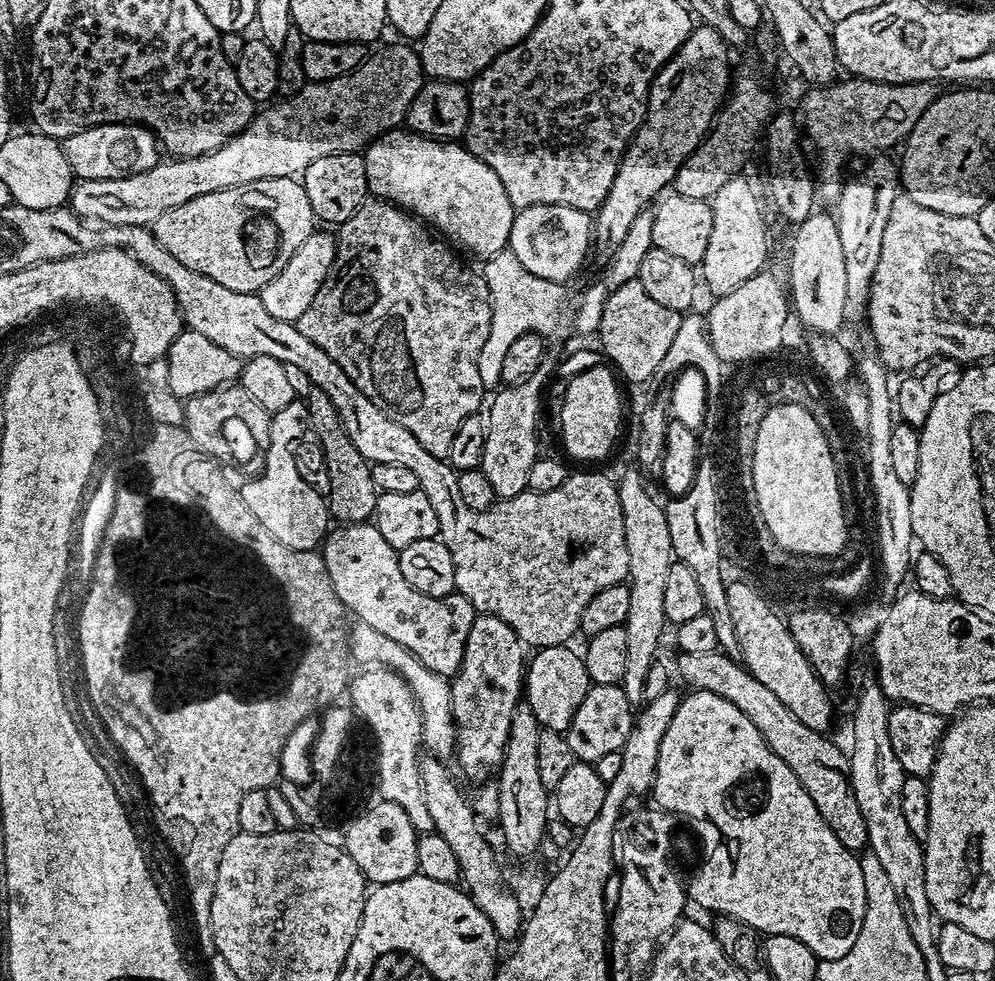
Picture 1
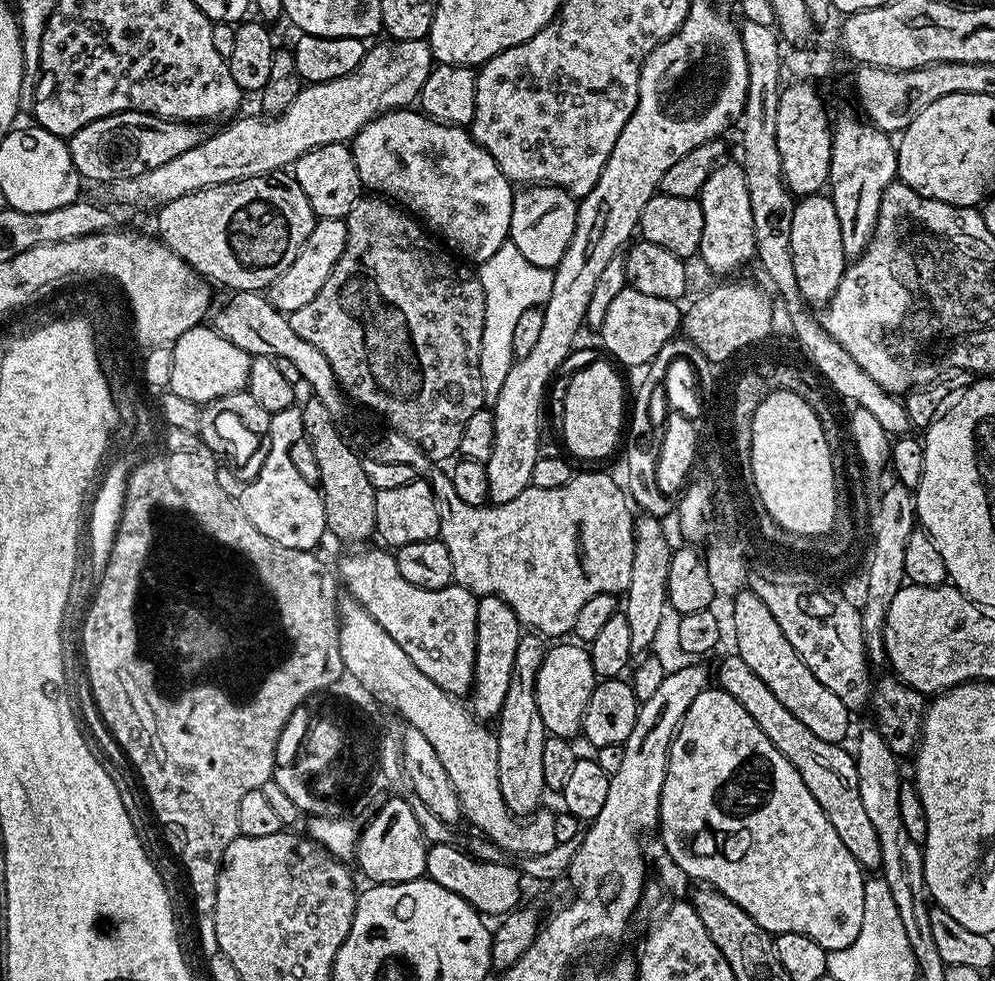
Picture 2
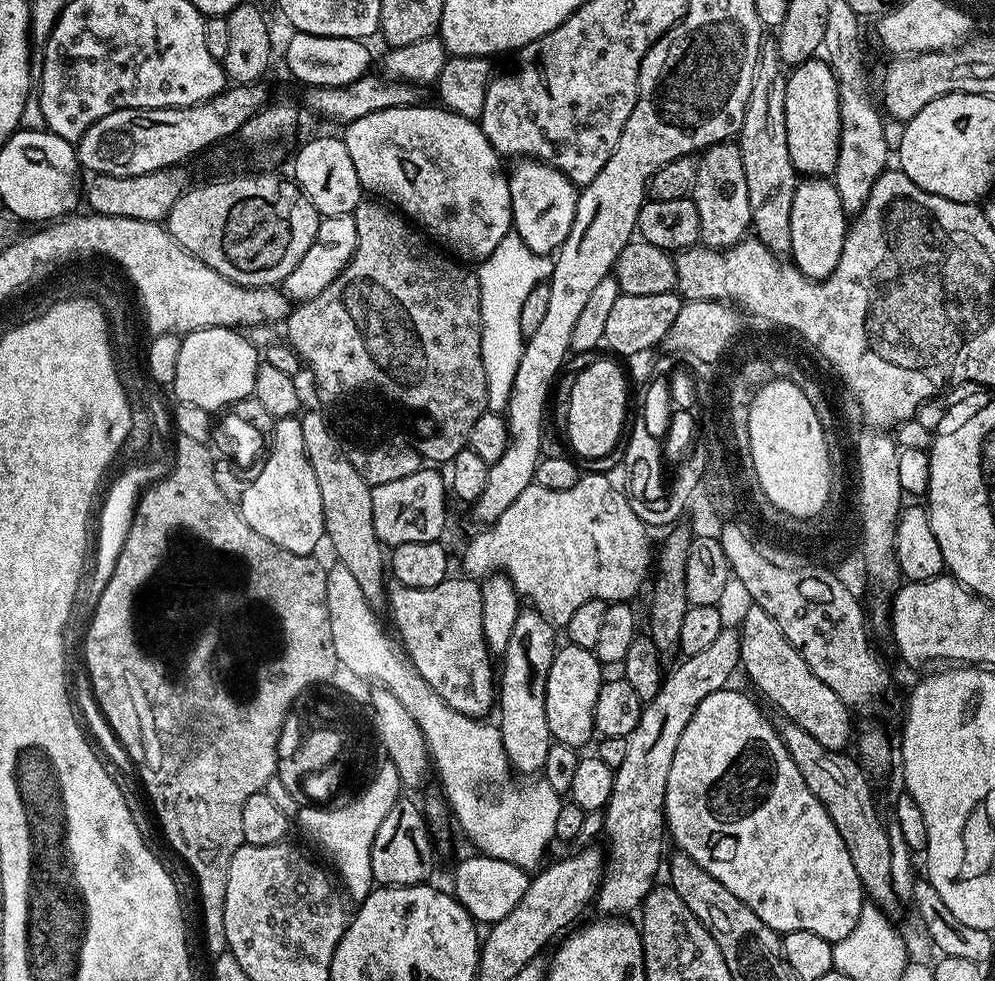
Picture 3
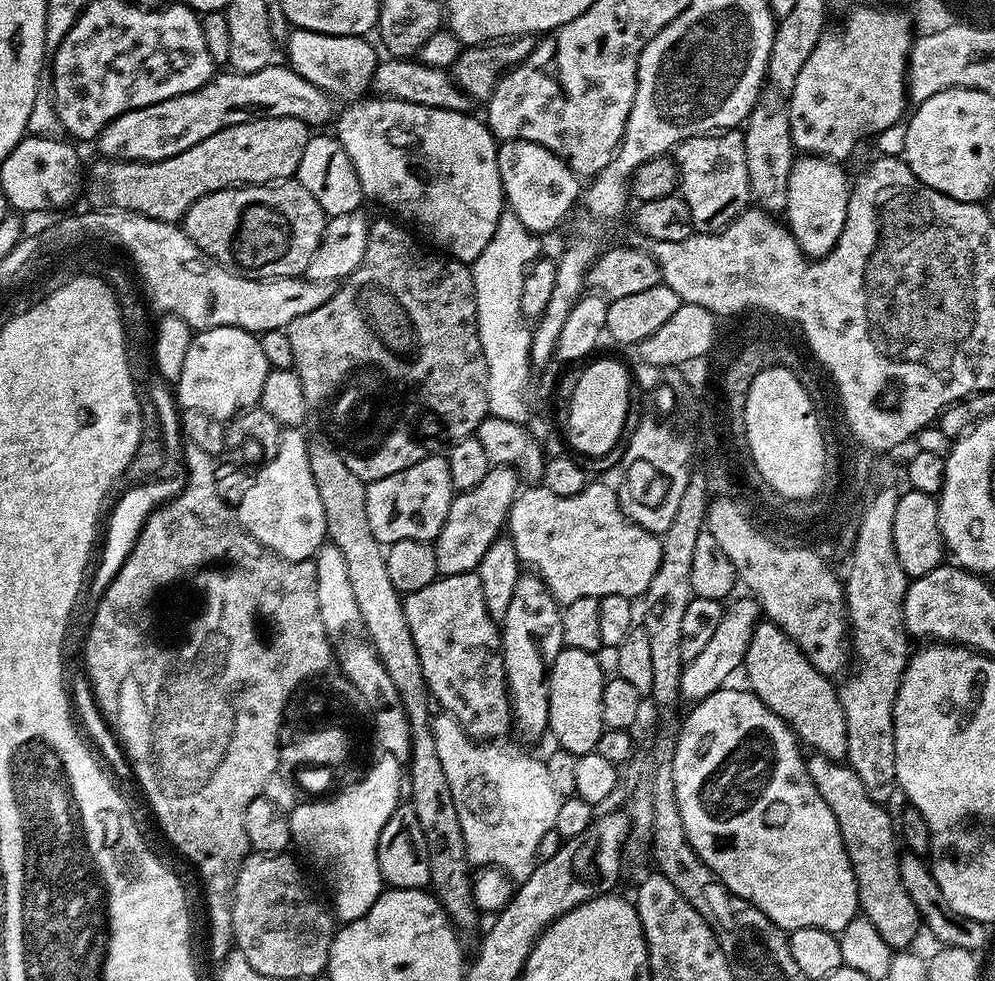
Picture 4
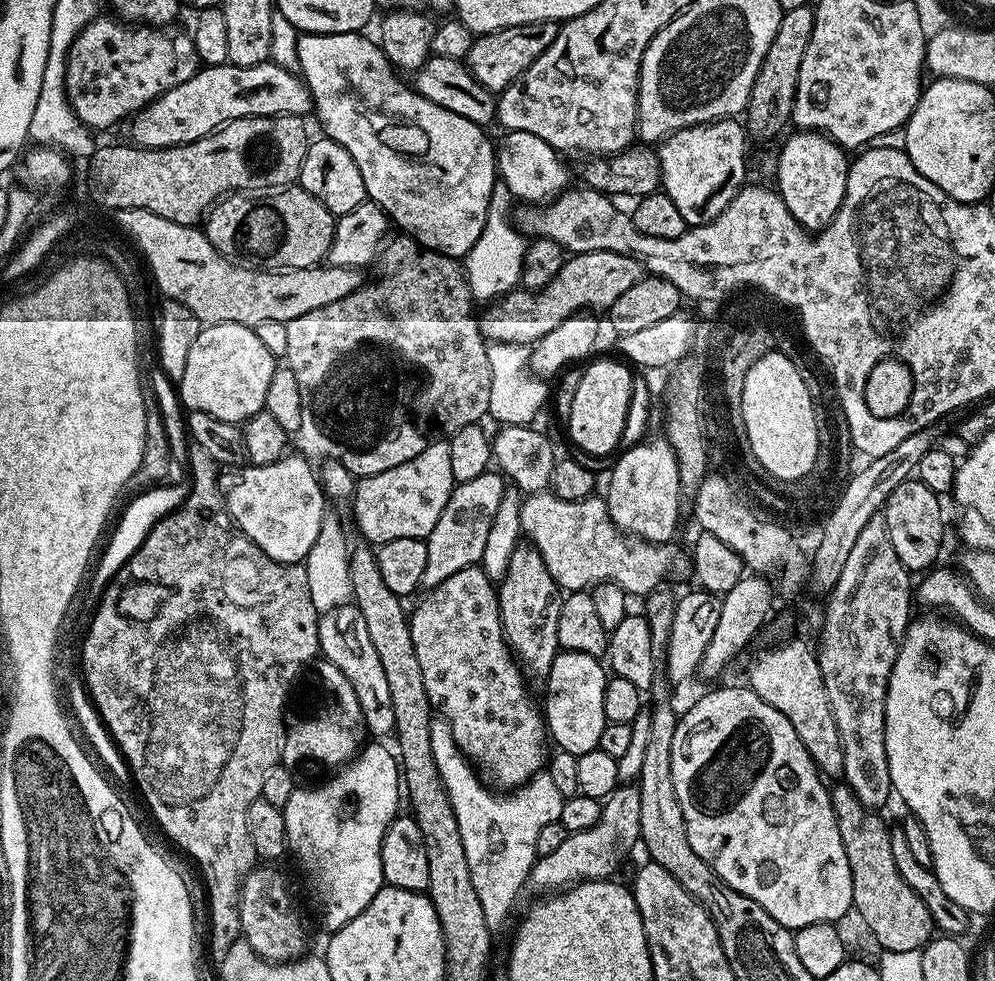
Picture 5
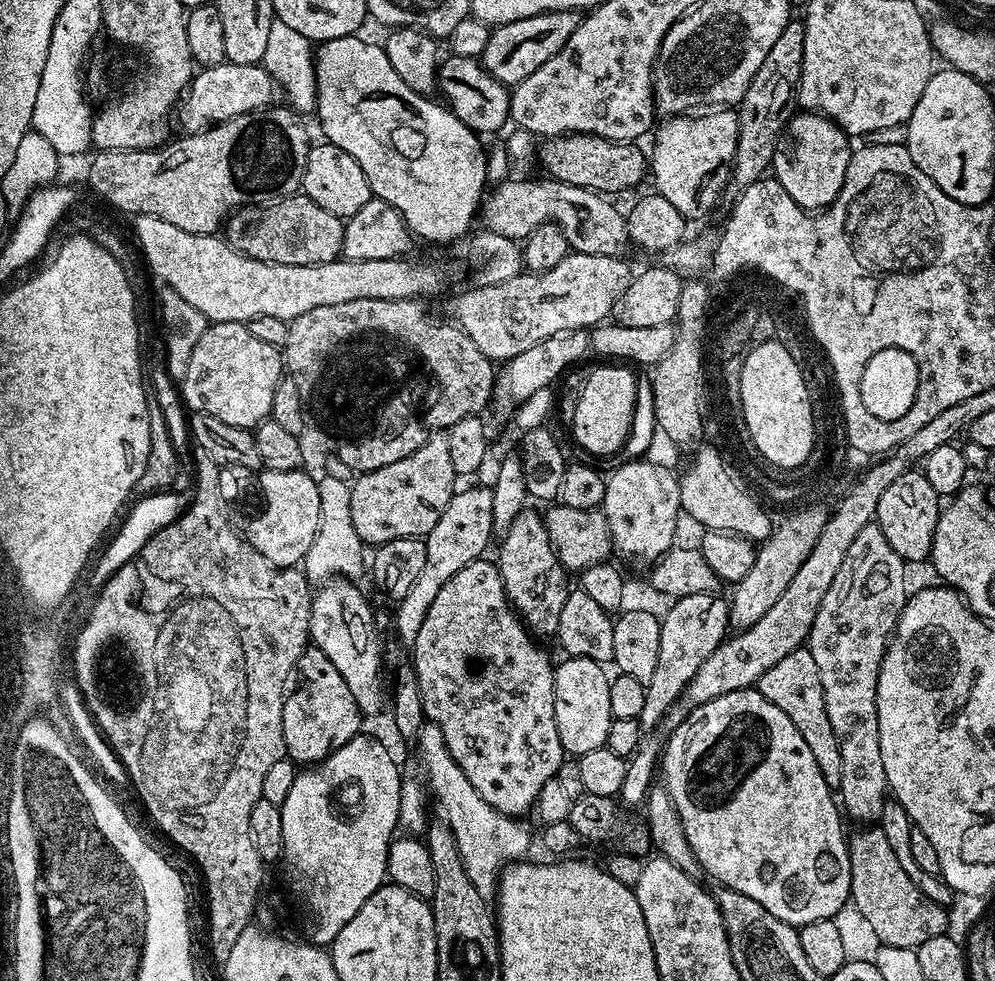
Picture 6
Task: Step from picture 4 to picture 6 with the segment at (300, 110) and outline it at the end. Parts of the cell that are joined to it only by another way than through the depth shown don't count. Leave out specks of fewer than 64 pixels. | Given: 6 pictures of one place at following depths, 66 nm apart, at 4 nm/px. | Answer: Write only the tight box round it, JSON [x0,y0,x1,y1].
[178,62,278,133]

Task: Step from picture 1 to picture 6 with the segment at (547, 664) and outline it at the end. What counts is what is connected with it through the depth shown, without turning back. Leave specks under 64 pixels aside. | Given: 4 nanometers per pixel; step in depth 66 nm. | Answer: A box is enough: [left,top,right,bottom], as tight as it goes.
[554,656,610,758]

